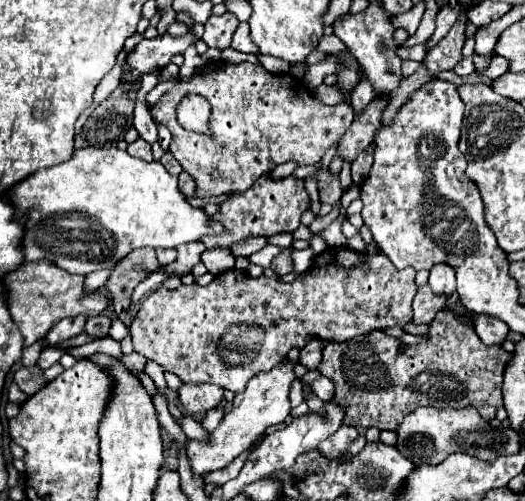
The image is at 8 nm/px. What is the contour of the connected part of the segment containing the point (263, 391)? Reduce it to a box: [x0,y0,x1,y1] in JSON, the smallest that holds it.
[187,361,295,477]

